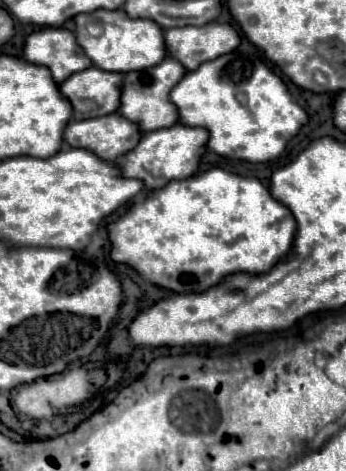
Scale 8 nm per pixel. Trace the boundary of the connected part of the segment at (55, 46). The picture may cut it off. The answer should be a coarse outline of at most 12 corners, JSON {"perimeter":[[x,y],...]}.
{"perimeter":[[63,27],[31,33],[25,59],[57,85],[91,67]]}

